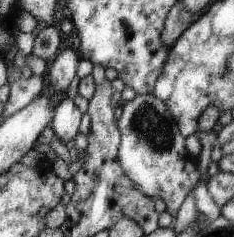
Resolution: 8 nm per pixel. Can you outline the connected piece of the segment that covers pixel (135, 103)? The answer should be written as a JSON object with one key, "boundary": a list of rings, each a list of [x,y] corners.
{"boundary":[[[136,94],[121,107],[117,120],[120,141],[117,158],[126,177],[147,196],[165,201],[165,211],[173,218],[188,191],[199,181],[196,170],[198,157],[191,156],[184,148],[185,137],[168,108],[152,94]]]}

